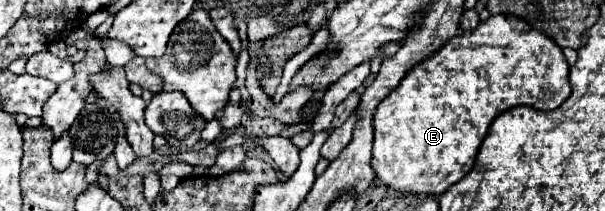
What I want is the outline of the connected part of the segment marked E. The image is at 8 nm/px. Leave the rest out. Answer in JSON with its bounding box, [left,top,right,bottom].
[371,16,569,194]

